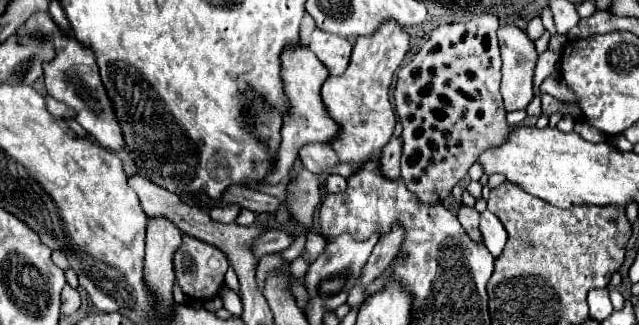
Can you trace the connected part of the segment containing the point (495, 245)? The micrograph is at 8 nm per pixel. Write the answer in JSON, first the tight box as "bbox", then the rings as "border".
{"bbox":[479,210,507,258],"border":[[[485,210],[481,214],[481,226],[479,226],[479,230],[481,230],[481,236],[483,236],[483,244],[489,248],[489,252],[495,258],[499,258],[499,254],[503,252],[503,246],[507,242],[507,232],[505,232],[501,220],[493,212]]]}

